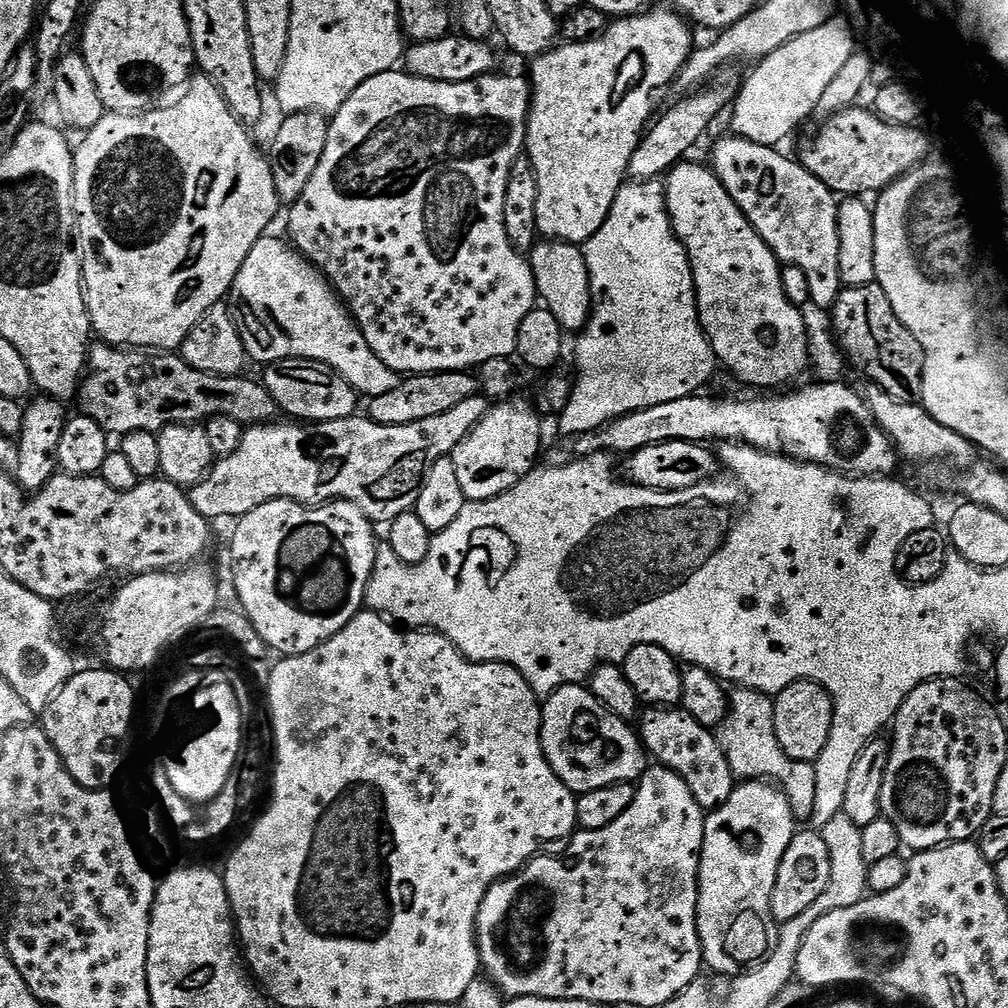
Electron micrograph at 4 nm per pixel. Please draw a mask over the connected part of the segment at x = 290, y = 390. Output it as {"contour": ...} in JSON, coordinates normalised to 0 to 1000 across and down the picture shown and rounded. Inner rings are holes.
{"contour":[[[272,357],[261,362],[262,386],[274,400],[279,410],[287,409],[287,414],[298,419],[316,419],[319,417],[338,417],[354,412],[354,390],[346,381],[322,361],[313,357]]]}

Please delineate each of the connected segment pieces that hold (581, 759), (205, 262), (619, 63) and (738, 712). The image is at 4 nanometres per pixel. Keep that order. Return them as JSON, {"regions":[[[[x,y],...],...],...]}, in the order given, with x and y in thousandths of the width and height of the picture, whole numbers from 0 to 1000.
{"regions":[[[[559,679],[539,695],[536,735],[550,768],[554,768],[557,776],[566,786],[572,788],[593,784],[597,780],[606,778],[631,776],[639,769],[641,743],[635,736],[632,723],[624,715],[613,712],[605,704],[601,704],[601,700],[597,700],[597,696],[593,696],[593,692],[589,692],[588,688],[575,679]]],[[[194,73],[186,80],[172,103],[164,107],[134,110],[108,110],[99,120],[86,128],[83,140],[73,147],[71,156],[71,212],[73,215],[73,242],[77,247],[79,271],[83,274],[83,299],[87,305],[87,314],[91,329],[102,340],[116,343],[134,343],[152,347],[175,347],[185,335],[185,331],[204,312],[204,308],[215,305],[218,298],[227,293],[230,280],[244,252],[267,229],[266,221],[274,214],[274,205],[280,202],[274,192],[272,179],[268,173],[265,158],[254,148],[252,140],[246,136],[247,128],[228,109],[220,97],[216,85],[207,75]]],[[[647,6],[628,15],[608,19],[592,36],[587,36],[583,40],[553,43],[551,46],[544,48],[543,51],[537,52],[527,61],[526,102],[522,118],[522,132],[524,131],[522,158],[528,165],[530,181],[532,182],[532,228],[537,235],[545,238],[561,238],[563,242],[575,244],[595,227],[597,220],[603,215],[603,209],[611,195],[611,189],[615,187],[623,170],[623,161],[633,145],[641,124],[644,122],[645,114],[643,115],[643,113],[647,109],[644,102],[647,99],[647,94],[654,87],[665,82],[666,79],[668,82],[668,79],[674,74],[676,67],[683,63],[683,58],[688,51],[686,32],[688,29],[681,23],[680,17],[664,10],[662,7],[660,8]]],[[[731,682],[722,695],[722,706],[713,720],[712,733],[731,775],[757,774],[772,780],[782,791],[786,809],[798,815],[805,811],[810,791],[810,759],[800,754],[785,754],[772,740],[766,695],[767,691],[761,687]]]]}

